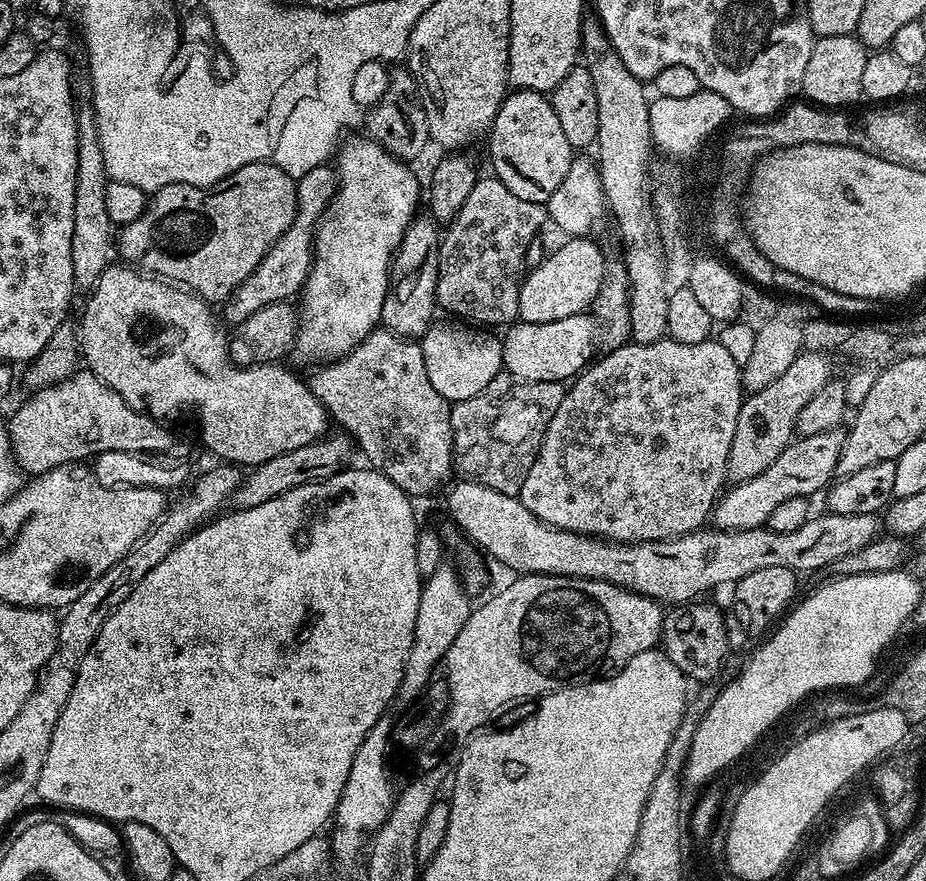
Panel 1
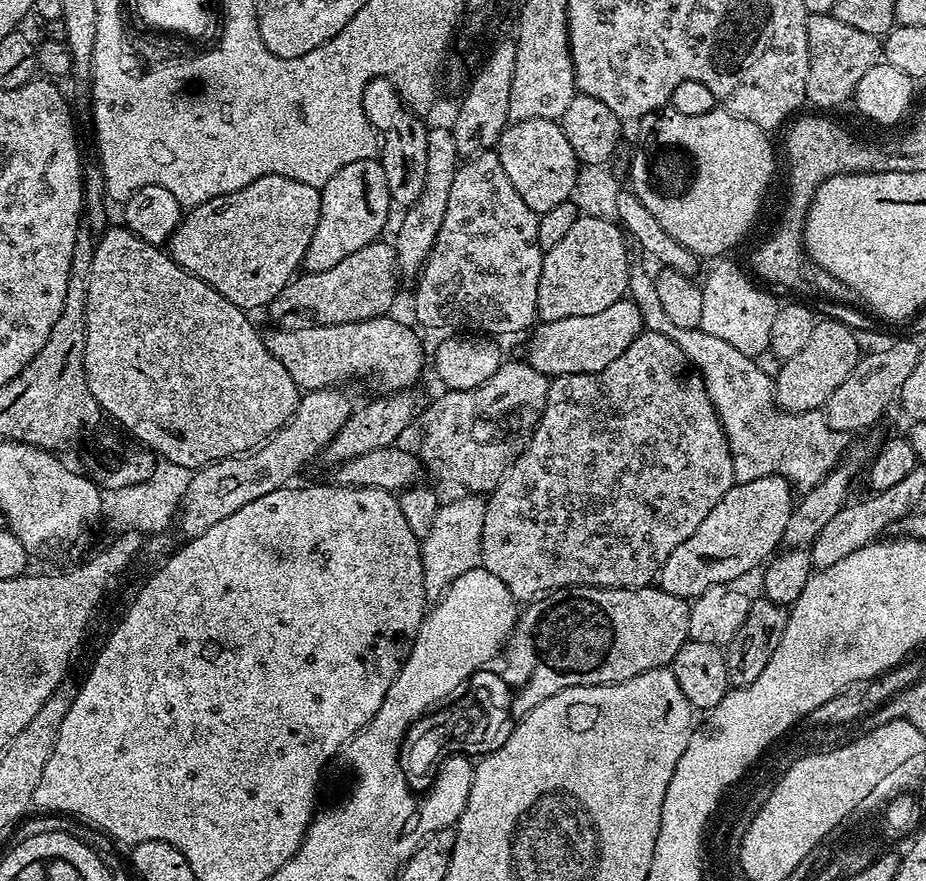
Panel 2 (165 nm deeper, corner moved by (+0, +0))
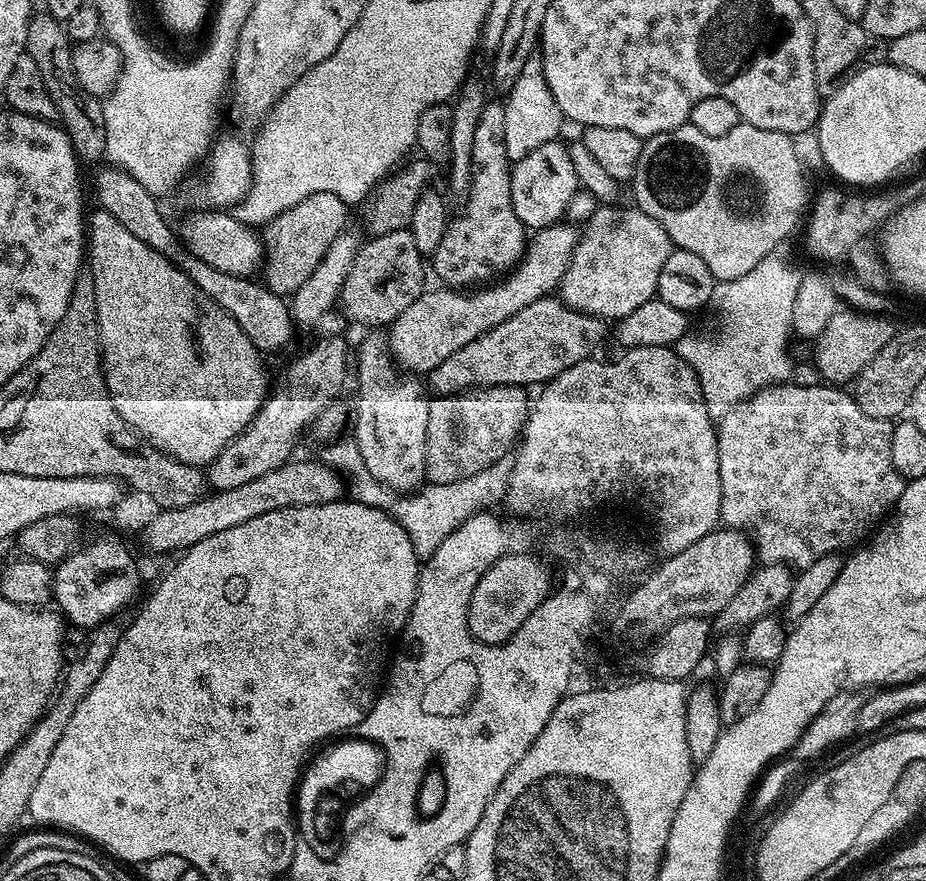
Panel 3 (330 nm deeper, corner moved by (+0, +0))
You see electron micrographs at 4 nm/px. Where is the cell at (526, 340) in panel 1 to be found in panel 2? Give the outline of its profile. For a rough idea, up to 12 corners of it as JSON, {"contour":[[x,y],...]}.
{"contour":[[631,298],[537,323],[526,363],[549,378],[606,370],[643,331]]}

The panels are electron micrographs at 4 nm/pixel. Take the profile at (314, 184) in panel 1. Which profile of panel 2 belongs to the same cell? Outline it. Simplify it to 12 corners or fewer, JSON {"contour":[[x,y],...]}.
{"contour":[[379,159],[320,188],[303,271],[381,239],[394,205]]}

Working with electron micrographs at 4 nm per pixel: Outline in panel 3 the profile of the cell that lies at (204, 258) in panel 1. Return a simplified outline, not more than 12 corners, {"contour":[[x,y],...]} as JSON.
{"contour":[[310,194],[262,228],[262,278],[283,298],[318,270],[349,205]]}

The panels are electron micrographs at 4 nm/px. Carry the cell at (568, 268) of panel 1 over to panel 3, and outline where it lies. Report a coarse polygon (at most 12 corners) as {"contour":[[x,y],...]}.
{"contour":[[600,206],[558,289],[618,322],[656,296],[674,250],[650,214]]}

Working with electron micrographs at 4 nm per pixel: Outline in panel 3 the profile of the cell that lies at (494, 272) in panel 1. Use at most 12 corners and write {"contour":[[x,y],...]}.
{"contour":[[485,103],[472,180],[430,257],[441,285],[507,274],[530,239],[510,198],[506,110]]}

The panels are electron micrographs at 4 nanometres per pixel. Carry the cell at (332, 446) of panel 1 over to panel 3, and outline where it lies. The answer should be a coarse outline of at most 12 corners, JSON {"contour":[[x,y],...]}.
{"contour":[[555,295],[427,373],[436,396],[543,386],[589,359],[605,321]]}

